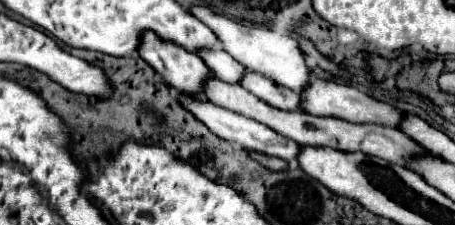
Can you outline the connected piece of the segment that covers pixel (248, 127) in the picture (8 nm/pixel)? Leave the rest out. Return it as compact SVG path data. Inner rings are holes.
M178 95L178 101L192 113L196 115L202 123L206 123L206 127L216 133L218 137L230 141L230 143L238 143L242 149L248 149L248 151L256 151L256 153L262 153L262 155L268 155L268 157L278 157L278 159L284 159L286 163L294 161L298 157L298 151L300 151L300 143L272 131L270 127L258 123L258 121L252 121L248 117L242 117L234 111L228 111L228 109L222 109L210 101L202 101L202 99L194 99L194 97L186 97L186 95Z

